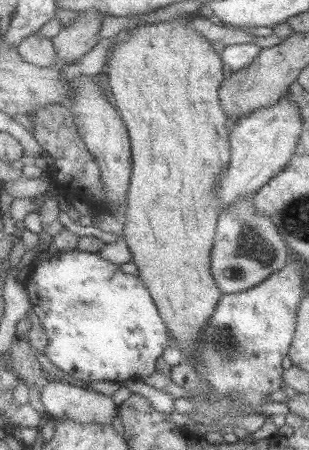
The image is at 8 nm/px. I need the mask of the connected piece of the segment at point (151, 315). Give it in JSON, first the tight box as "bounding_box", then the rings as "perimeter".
{"bounding_box":[24,248,172,385],"perimeter":[[[79,248],[68,252],[61,252],[34,267],[24,282],[29,297],[31,298],[33,309],[44,323],[49,336],[49,343],[46,347],[45,355],[56,368],[67,373],[69,377],[74,378],[76,382],[109,380],[121,385],[124,381],[130,379],[139,380],[140,377],[150,376],[156,372],[156,360],[164,354],[166,348],[172,346],[172,341],[168,338],[168,334],[170,334],[168,325],[164,322],[163,316],[160,314],[159,308],[156,306],[154,297],[150,290],[148,290],[147,284],[140,276],[126,274],[126,272],[120,268],[119,264],[108,260],[102,256],[100,252],[84,252]]]}

